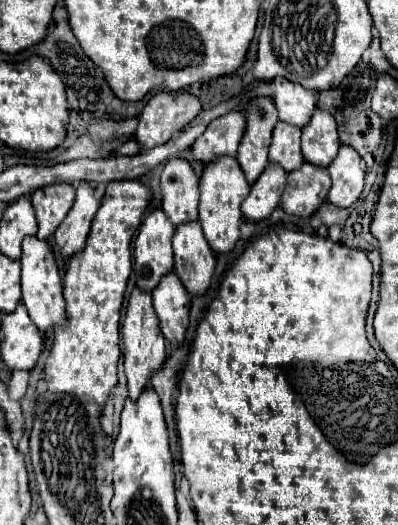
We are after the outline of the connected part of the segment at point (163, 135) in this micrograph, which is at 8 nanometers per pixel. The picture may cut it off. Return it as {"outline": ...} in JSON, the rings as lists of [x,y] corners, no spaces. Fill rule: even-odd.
{"outline":[[[157,92],[143,108],[139,116],[139,124],[135,130],[135,140],[141,148],[155,148],[165,144],[173,132],[179,132],[185,128],[197,114],[201,112],[201,100],[197,96],[191,96],[187,92]]]}

